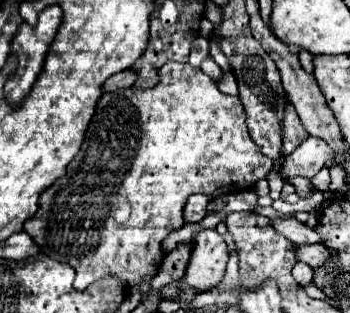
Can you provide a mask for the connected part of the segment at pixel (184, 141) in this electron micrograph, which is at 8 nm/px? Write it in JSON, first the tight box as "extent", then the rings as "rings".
{"extent":[23,64,273,290],"rings":[[[165,64],[159,68],[159,82],[153,88],[147,90],[135,90],[135,88],[123,88],[117,92],[109,92],[103,94],[95,106],[95,114],[91,118],[91,124],[87,128],[85,140],[81,150],[77,152],[77,156],[69,162],[67,166],[67,174],[63,178],[59,178],[51,188],[47,188],[41,198],[39,198],[39,210],[33,218],[29,218],[23,226],[23,230],[33,238],[33,242],[39,246],[39,250],[59,262],[67,262],[75,268],[77,278],[73,282],[73,286],[77,290],[85,290],[89,284],[93,284],[95,280],[103,278],[105,274],[115,274],[119,280],[123,280],[129,286],[139,284],[145,276],[153,276],[157,264],[161,262],[163,254],[161,254],[161,240],[175,228],[181,228],[185,224],[183,220],[183,206],[187,202],[187,198],[195,192],[207,194],[209,200],[215,200],[219,196],[227,196],[233,194],[237,190],[245,190],[245,188],[253,188],[257,180],[265,178],[269,174],[269,170],[273,168],[273,160],[263,156],[263,152],[259,150],[259,146],[253,142],[253,138],[249,136],[247,124],[245,124],[245,112],[241,106],[239,98],[227,96],[217,88],[217,82],[213,78],[209,78],[201,68],[193,68],[191,64]]]}

